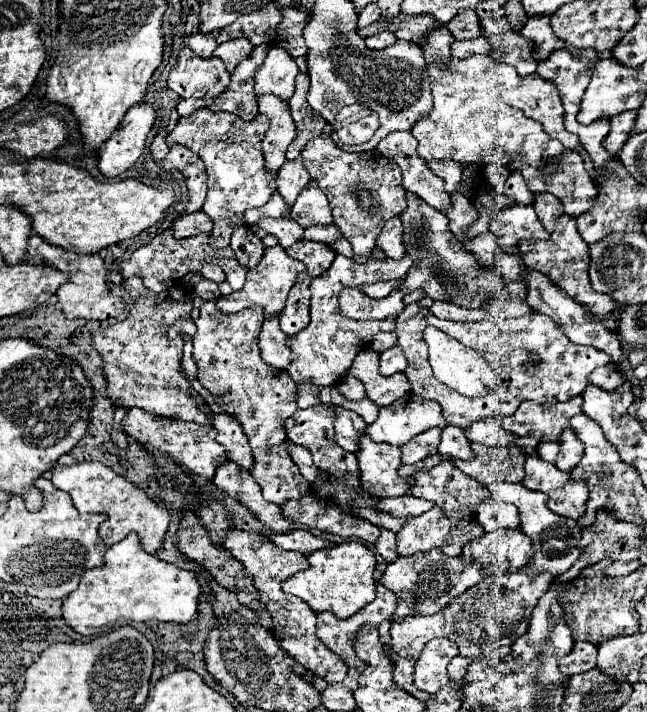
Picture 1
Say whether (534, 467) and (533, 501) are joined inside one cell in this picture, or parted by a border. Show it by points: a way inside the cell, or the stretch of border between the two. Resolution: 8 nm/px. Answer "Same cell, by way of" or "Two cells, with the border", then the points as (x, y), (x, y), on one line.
Two cells, with the border (521, 483), (529, 490), (543, 493), (544, 497), (547, 497), (547, 508), (552, 513), (578, 521)

